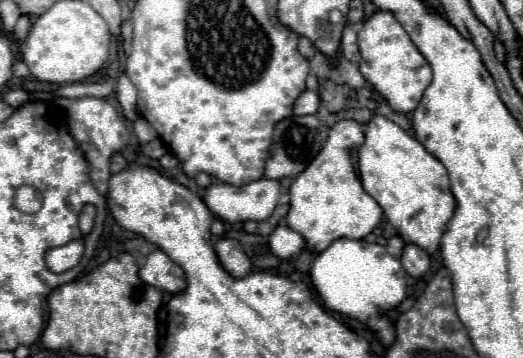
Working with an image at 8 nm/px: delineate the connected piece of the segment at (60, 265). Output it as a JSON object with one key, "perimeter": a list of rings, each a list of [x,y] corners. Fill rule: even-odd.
{"perimeter":[[[63,245],[63,247],[49,249],[45,255],[45,261],[53,273],[63,273],[75,267],[81,255],[83,255],[83,245]]]}

